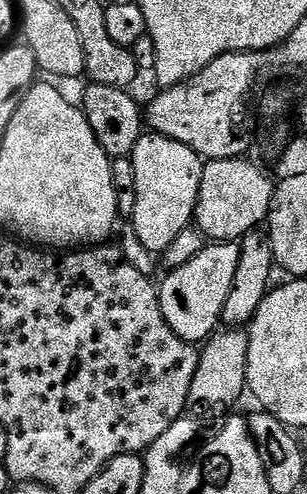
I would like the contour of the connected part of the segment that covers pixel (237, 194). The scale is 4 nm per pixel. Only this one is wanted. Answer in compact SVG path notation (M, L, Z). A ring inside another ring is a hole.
M238 158L235 160L210 160L203 170L203 182L199 188L197 199L197 211L195 213L195 227L205 236L209 242L239 242L249 232L258 231L268 221L275 180L269 177L265 168L260 168L250 158Z

